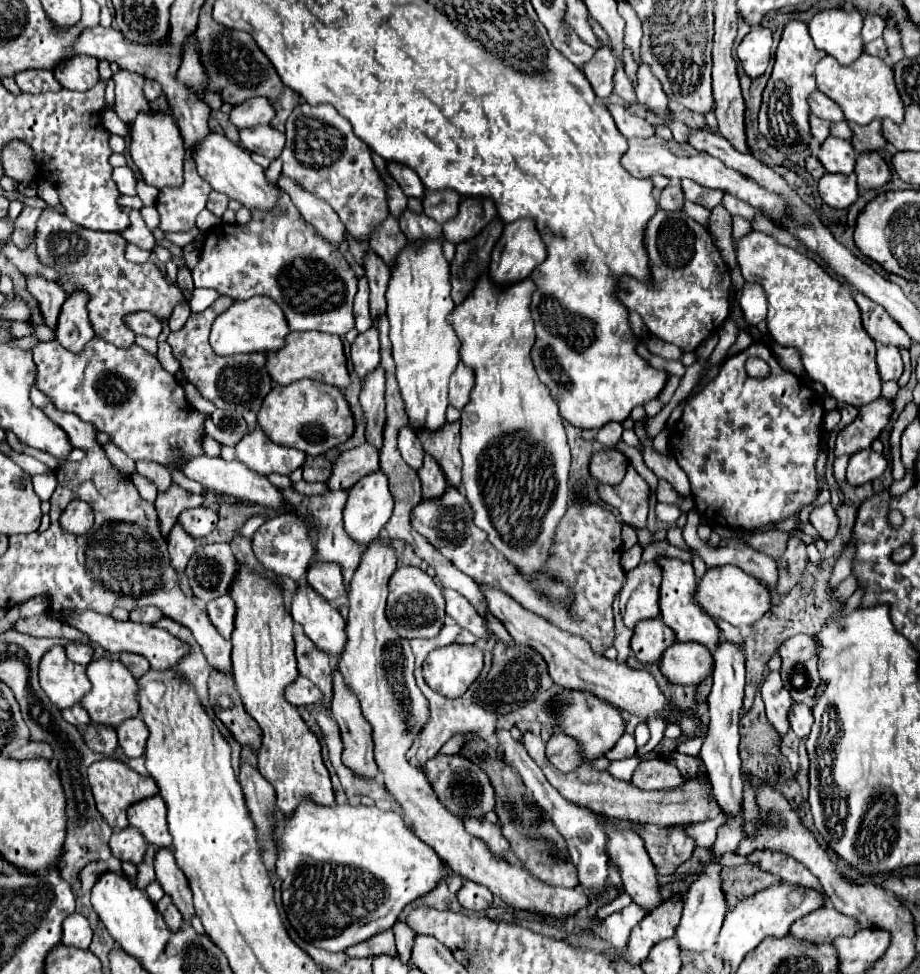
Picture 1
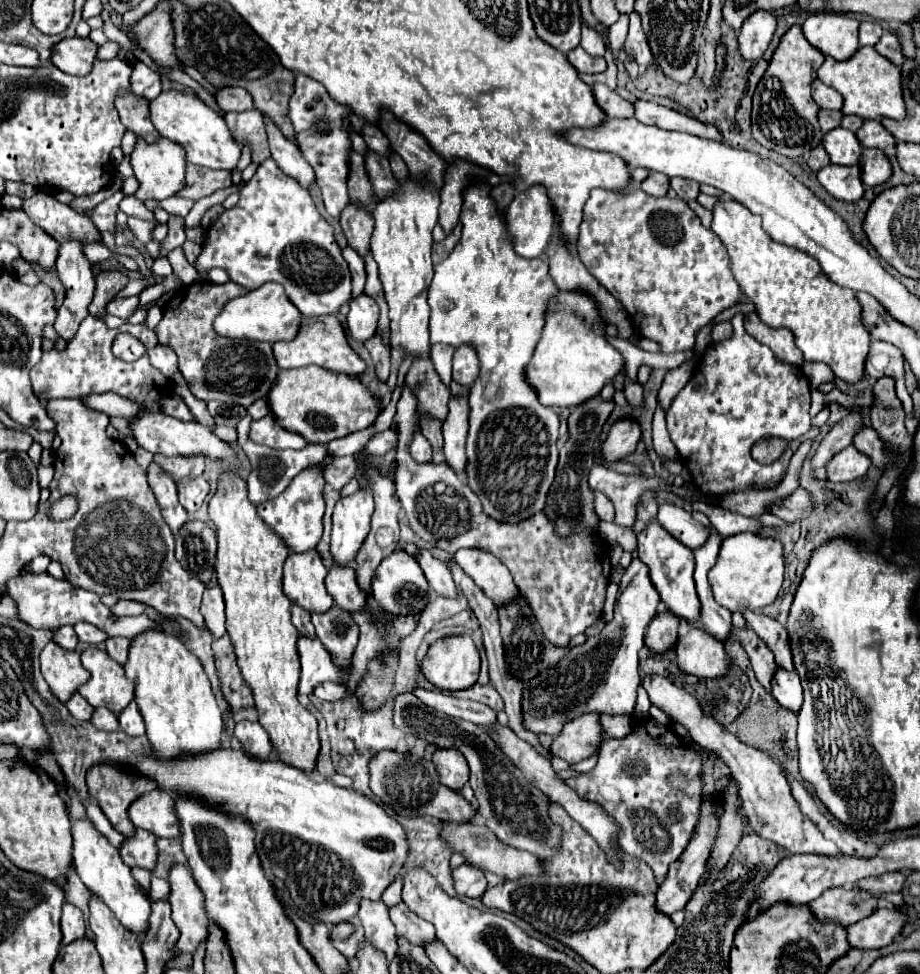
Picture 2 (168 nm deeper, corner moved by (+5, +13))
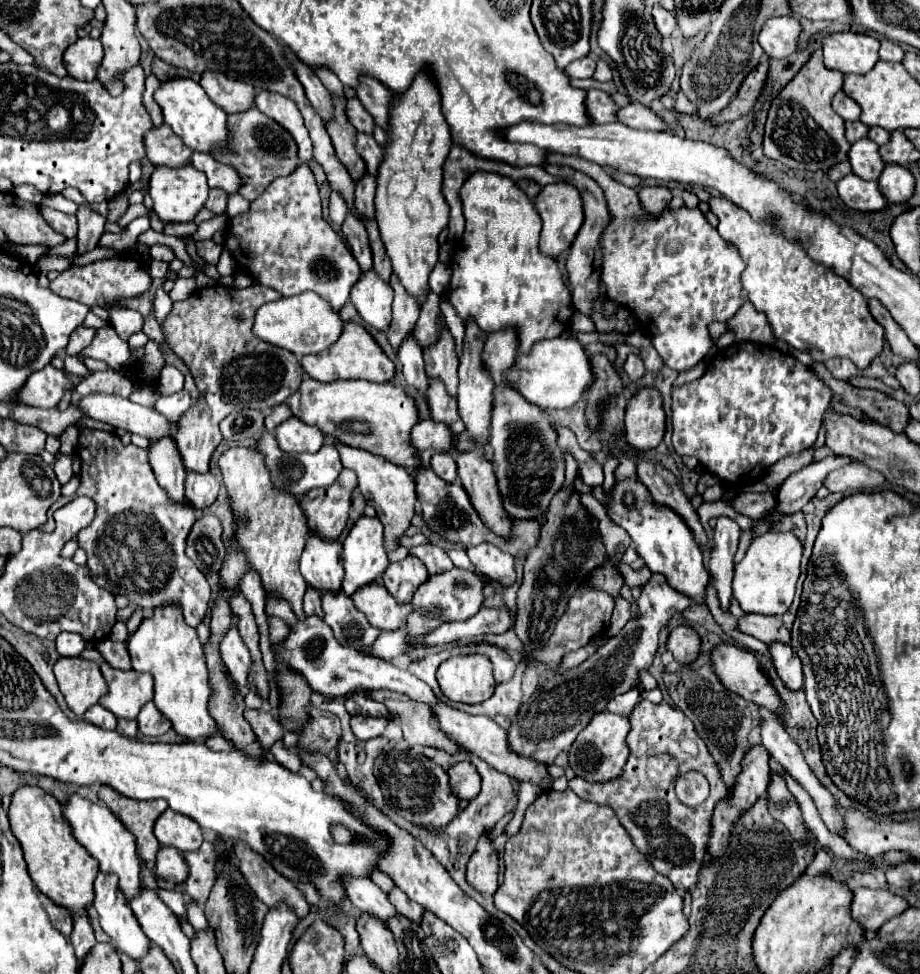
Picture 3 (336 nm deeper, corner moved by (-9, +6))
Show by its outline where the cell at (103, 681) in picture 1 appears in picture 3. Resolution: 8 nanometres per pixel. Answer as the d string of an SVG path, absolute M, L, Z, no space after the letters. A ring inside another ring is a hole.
M107 662L101 664L101 672L109 684L109 692L99 700L99 704L111 710L117 718L137 718L141 706L153 698L151 674L115 670Z

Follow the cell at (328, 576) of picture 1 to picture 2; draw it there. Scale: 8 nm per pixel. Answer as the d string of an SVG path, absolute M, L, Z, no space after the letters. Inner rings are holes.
M331 565L325 577L325 587L339 607L345 611L361 611L367 603L365 593L355 581L355 569L351 565Z

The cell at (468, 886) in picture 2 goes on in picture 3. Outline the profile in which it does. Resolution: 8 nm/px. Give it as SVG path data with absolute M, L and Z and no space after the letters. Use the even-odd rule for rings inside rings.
M483 832L483 836L477 842L477 850L473 852L473 856L469 858L469 864L467 864L467 882L483 894L495 894L497 860L499 860L499 854L495 850L495 844L493 844L489 832Z

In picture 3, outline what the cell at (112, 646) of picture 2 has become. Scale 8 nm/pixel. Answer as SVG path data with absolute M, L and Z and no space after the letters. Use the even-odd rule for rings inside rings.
M109 638L97 642L95 646L99 650L99 654L105 658L107 664L111 664L113 668L119 670L131 670L131 656L127 652L127 646L121 642L113 642Z

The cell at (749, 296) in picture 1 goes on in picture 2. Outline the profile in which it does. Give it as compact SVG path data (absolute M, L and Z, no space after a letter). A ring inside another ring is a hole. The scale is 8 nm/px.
M737 313L731 323L735 331L733 337L707 347L695 373L667 409L667 431L671 435L671 441L675 443L685 467L689 469L695 487L707 497L721 497L739 489L769 489L781 483L787 473L787 465L793 457L793 451L787 449L779 461L765 467L753 461L753 443L763 437L799 439L811 427L809 379L801 373L801 369L779 363L769 347L761 345L745 331L745 313Z

